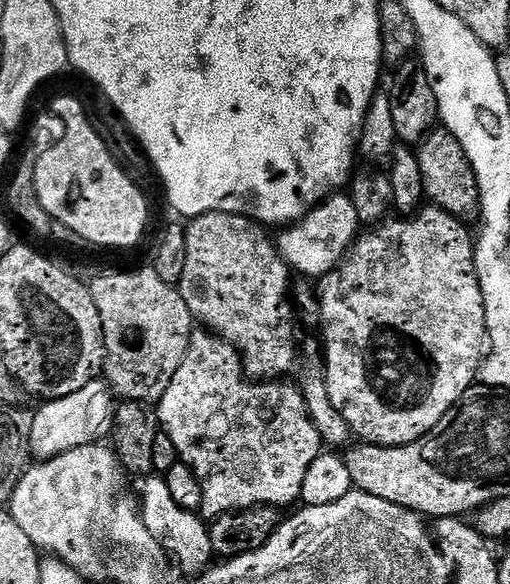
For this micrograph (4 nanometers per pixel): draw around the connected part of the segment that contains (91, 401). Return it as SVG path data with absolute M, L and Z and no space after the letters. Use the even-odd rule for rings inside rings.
M95 380L80 388L80 392L72 392L72 396L63 398L51 398L38 410L38 415L33 415L30 424L30 452L35 459L45 460L55 458L70 449L78 446L88 446L98 444L103 441L114 429L114 412L116 409L116 395L105 381Z

